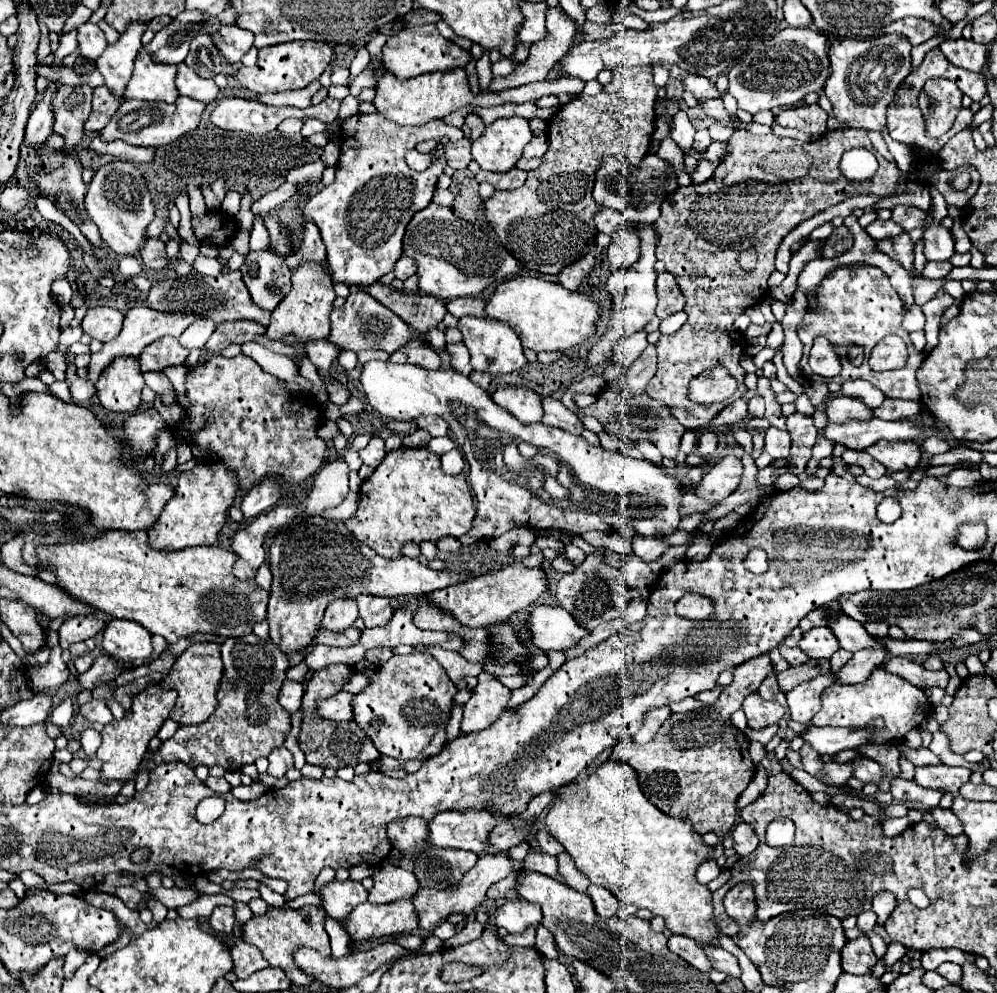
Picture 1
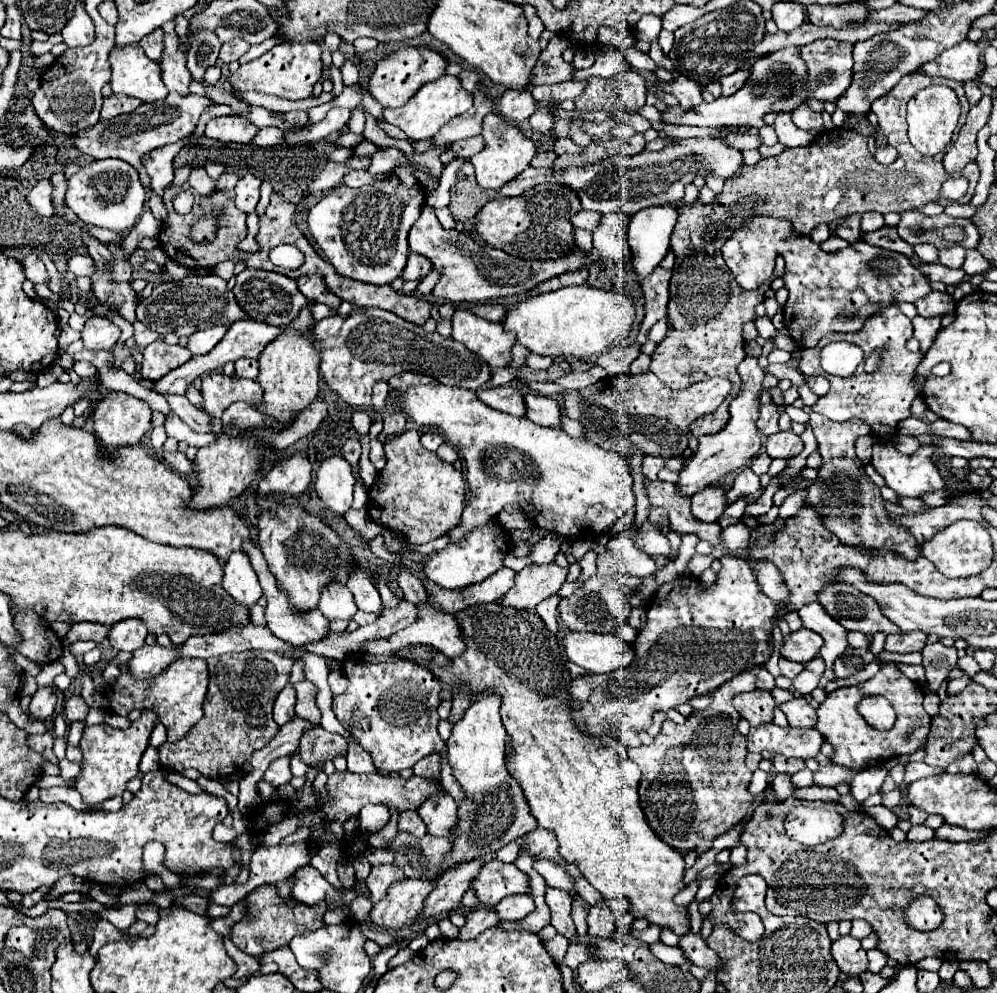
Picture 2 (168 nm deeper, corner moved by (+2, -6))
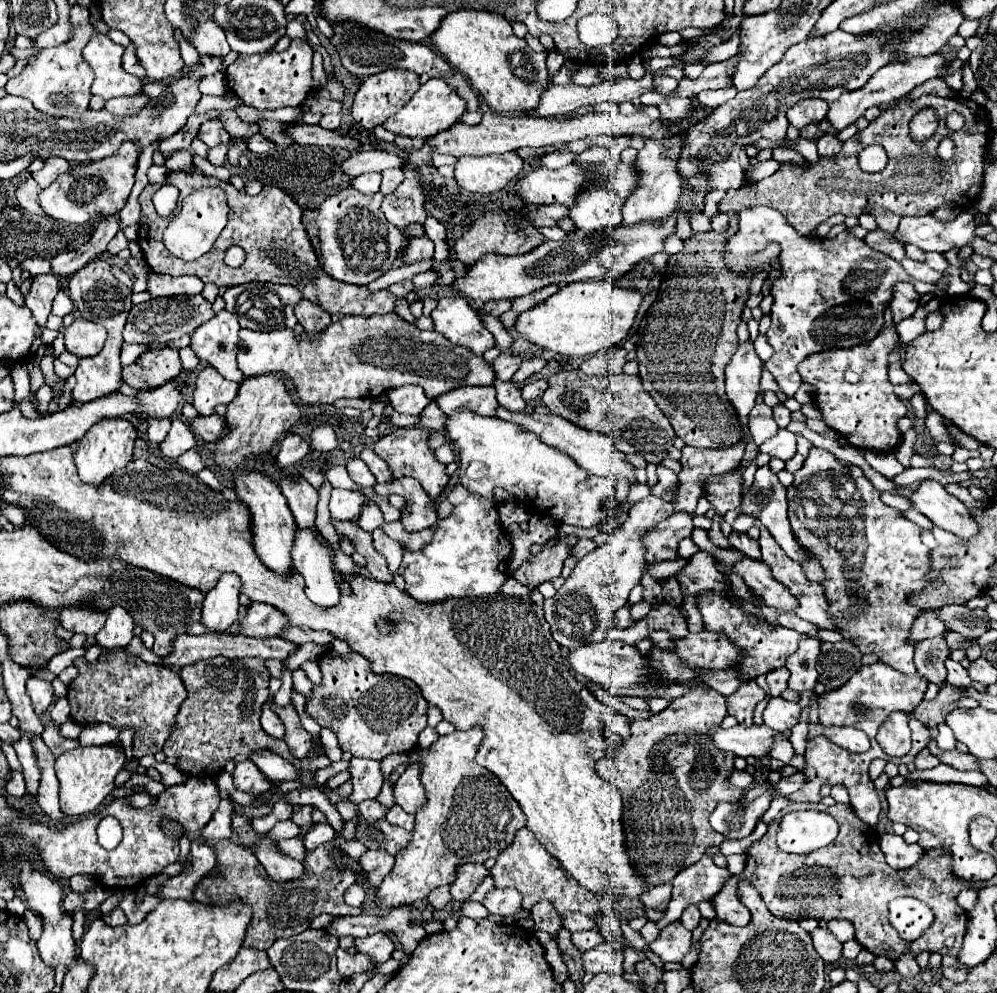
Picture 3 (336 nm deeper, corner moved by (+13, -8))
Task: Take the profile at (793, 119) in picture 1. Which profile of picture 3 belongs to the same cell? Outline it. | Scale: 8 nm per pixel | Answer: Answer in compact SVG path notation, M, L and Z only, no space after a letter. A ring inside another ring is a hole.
M799 101L791 109L787 109L789 125L795 129L803 129L807 125L815 125L821 121L829 111L829 105L825 101Z

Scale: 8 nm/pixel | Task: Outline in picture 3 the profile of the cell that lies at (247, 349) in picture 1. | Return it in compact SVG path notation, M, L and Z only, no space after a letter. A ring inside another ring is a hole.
M223 309L191 335L189 347L199 359L213 365L223 377L241 383L243 373L235 365L235 345L239 343L237 333L237 317Z

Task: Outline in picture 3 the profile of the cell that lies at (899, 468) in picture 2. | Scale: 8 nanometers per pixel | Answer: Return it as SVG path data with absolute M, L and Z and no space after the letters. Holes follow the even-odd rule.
M921 481L917 489L911 491L907 497L911 507L927 515L935 525L943 527L945 531L959 535L959 537L971 537L977 533L975 521L971 521L967 507L949 495L941 483L937 481Z

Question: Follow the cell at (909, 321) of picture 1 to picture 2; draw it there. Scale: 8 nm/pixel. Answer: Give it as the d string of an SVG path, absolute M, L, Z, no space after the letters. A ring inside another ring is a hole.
M916 315L912 319L912 325L914 325L914 337L920 341L920 351L926 353L928 347L932 345L934 337L936 337L936 331L940 329L940 321L942 317L920 317Z

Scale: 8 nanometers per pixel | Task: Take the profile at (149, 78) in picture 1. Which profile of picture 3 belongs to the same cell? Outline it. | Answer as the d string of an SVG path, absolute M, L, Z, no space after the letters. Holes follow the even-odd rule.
M107 35L91 37L89 45L83 49L83 57L95 71L95 81L91 93L103 99L123 97L123 95L141 95L145 79L139 79L123 69L125 47L113 43Z

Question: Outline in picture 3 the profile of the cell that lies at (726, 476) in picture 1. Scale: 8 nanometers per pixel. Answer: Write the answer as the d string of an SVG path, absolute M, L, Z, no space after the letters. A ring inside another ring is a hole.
M673 513L669 519L661 521L655 527L655 533L649 533L645 537L649 563L681 559L677 553L677 543L685 537L691 537L691 531L693 517L689 513Z

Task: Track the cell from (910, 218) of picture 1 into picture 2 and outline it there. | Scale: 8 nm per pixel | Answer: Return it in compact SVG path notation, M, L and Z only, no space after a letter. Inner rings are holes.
M906 211L906 213L902 213L902 219L900 219L896 229L898 229L898 235L910 245L932 243L938 249L946 249L946 247L954 247L954 245L960 245L964 249L976 249L980 243L978 227L970 219L956 219L956 217L950 217L946 213L930 217L930 215L924 215L920 211Z

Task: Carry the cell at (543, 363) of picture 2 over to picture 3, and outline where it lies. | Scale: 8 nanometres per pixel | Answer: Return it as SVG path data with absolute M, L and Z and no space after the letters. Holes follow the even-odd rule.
M527 357L527 359L523 359L521 361L521 365L519 365L519 369L515 371L515 375L513 375L513 381L515 383L523 383L527 377L531 377L533 373L539 373L543 367L545 367L545 359L543 357Z

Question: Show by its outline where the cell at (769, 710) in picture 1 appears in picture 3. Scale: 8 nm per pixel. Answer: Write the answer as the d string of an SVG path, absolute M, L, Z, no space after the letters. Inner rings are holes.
M751 679L745 681L733 695L727 697L727 713L733 715L741 725L753 725L753 709L763 701L765 691Z

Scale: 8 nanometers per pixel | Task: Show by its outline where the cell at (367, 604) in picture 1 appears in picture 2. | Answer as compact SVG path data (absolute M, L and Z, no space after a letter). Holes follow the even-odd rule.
M354 571L354 575L350 575L350 579L346 581L348 589L354 593L356 605L362 611L372 611L372 613L380 613L382 609L382 601L380 595L372 583L372 577L368 571Z

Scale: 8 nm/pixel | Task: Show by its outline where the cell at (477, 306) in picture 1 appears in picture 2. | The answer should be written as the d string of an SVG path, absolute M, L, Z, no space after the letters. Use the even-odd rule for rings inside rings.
M484 303L484 305L474 305L472 311L488 321L502 321L508 313L506 305L498 305L498 303Z

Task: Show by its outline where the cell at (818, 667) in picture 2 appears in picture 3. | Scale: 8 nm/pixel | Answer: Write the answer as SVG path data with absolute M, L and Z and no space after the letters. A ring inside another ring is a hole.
M807 635L801 637L799 649L787 659L787 669L791 671L789 677L789 689L801 693L805 689L813 689L817 683L817 657L819 657L819 647L821 641L819 639L811 639Z

